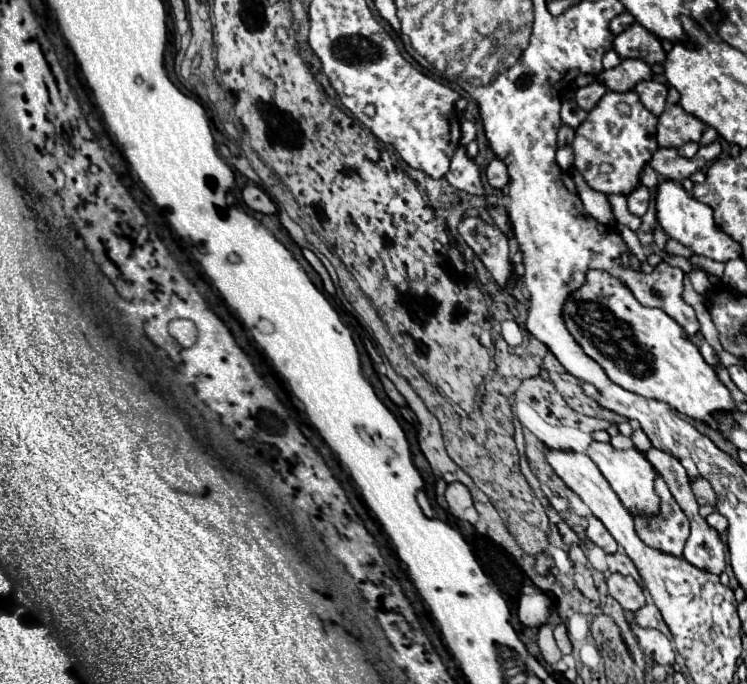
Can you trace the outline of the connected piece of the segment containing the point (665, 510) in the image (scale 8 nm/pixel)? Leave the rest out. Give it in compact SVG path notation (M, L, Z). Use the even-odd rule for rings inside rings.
M660 476L656 478L656 492L662 498L660 514L656 518L634 518L636 530L648 546L656 546L658 550L664 550L668 554L682 556L684 542L690 534L688 518L684 516Z

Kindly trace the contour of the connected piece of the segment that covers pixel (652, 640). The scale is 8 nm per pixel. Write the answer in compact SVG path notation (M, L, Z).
M632 622L632 632L642 648L642 652L652 658L654 662L662 664L662 666L672 666L674 664L674 648L672 648L672 642L660 632L660 630L654 630L654 628L644 628L636 622Z

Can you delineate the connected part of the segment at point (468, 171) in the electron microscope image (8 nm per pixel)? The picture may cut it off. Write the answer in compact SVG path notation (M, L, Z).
M458 146L456 148L456 154L452 156L452 164L450 164L450 170L446 174L446 180L460 188L460 190L466 190L470 194L478 194L478 196L484 196L484 186L480 182L480 172L478 172L478 166L474 164L472 158L466 156L466 146Z

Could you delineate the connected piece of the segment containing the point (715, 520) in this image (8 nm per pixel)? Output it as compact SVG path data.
M712 512L712 514L706 518L706 522L708 522L718 534L722 534L722 532L726 530L726 526L728 526L728 520L726 520L720 512Z

